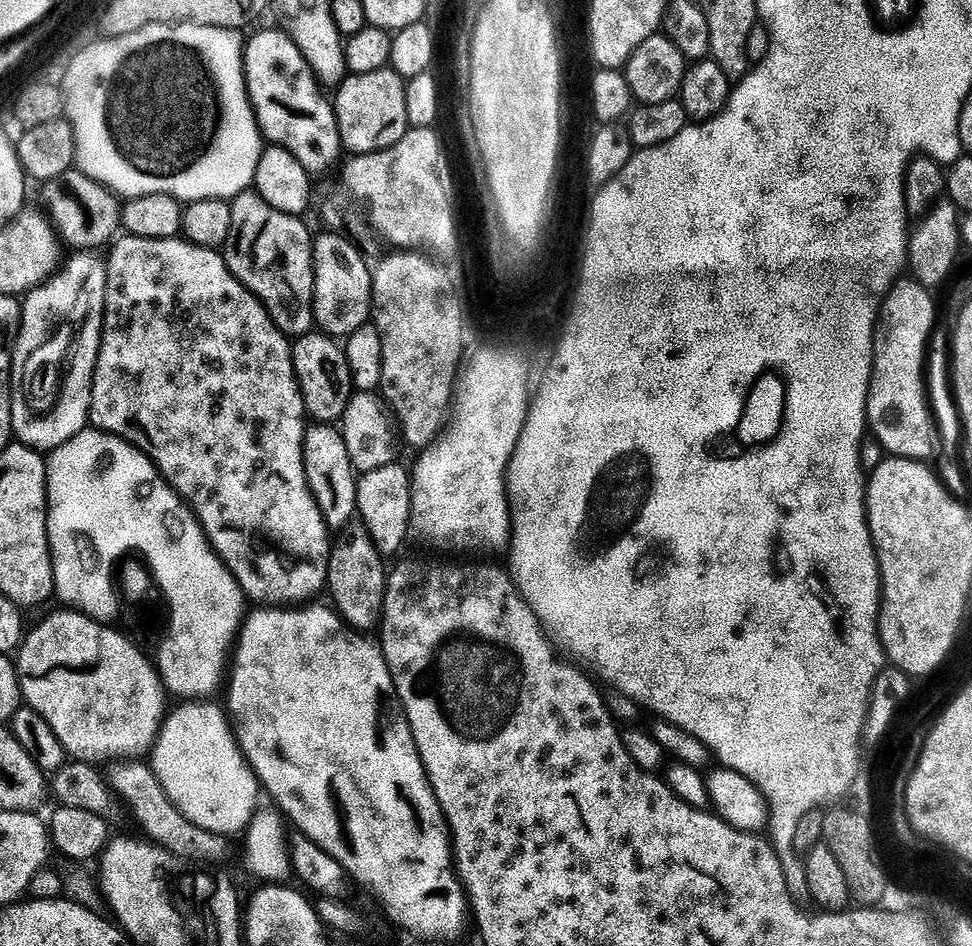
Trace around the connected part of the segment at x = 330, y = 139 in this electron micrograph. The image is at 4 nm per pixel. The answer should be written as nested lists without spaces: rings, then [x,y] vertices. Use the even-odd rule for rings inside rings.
[[[283,30],[260,32],[252,41],[247,41],[244,53],[244,79],[248,85],[248,98],[256,112],[256,123],[260,125],[263,139],[269,145],[285,148],[302,162],[302,166],[330,166],[333,169],[341,163],[340,131],[336,121],[335,107],[323,96],[321,85],[312,73],[312,67],[306,62],[302,50],[293,42],[291,36]]]

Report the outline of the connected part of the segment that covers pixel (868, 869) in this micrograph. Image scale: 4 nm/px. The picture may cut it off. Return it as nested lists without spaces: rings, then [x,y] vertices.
[[[848,806],[836,807],[823,815],[823,837],[828,841],[836,860],[843,868],[851,903],[855,907],[873,908],[881,903],[879,901],[888,888],[890,876],[884,869],[885,858],[880,856],[880,847],[874,845],[874,832],[866,814]]]

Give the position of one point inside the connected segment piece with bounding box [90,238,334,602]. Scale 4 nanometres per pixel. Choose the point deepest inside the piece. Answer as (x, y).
(209, 390)

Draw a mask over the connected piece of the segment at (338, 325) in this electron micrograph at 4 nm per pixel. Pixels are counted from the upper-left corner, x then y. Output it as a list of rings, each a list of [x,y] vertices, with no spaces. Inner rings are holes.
[[[338,232],[326,233],[330,234],[322,234],[319,237],[317,235],[313,241],[315,272],[314,322],[321,333],[333,338],[342,338],[340,336],[350,336],[364,327],[367,321],[368,323],[371,321],[374,314],[374,274],[371,267],[368,268],[361,252],[348,239],[336,234]]]

